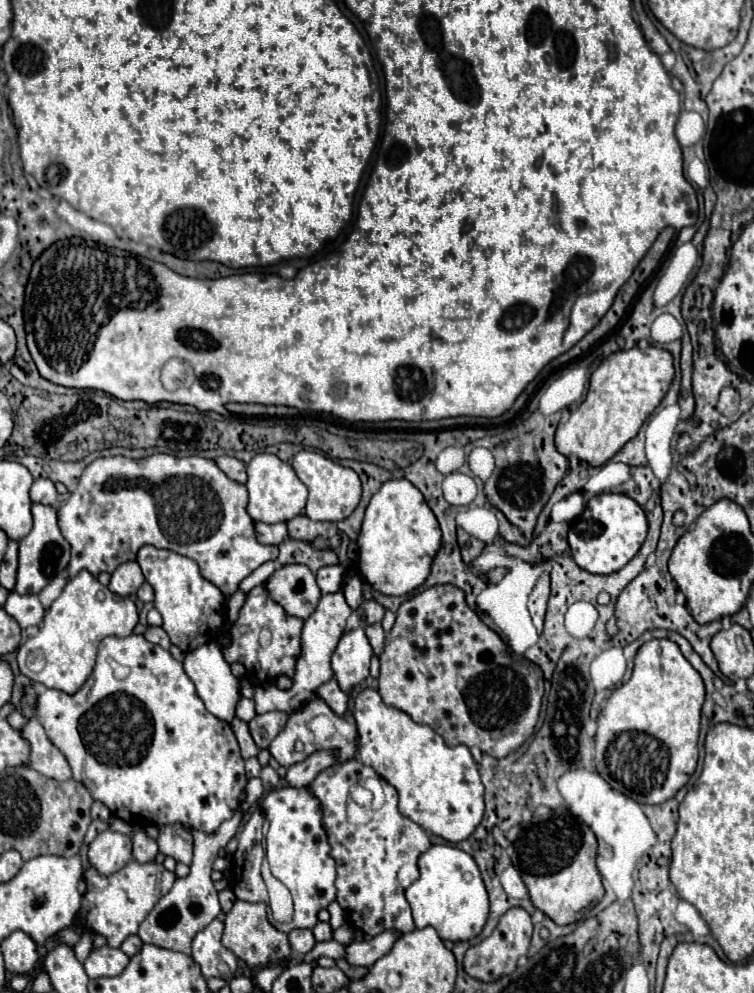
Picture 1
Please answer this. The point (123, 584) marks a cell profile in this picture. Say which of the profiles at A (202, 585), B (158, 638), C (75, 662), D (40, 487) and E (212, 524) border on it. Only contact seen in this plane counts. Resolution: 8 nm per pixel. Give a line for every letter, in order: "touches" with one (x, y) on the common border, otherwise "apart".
A: touches (141, 569)
B: apart
C: touches (116, 593)
D: apart
E: touches (121, 564)

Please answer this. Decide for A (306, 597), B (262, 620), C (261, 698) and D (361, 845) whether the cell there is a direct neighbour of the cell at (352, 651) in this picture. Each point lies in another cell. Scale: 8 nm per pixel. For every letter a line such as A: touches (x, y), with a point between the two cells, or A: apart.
A: apart
B: apart
C: touches (332, 653)
D: apart

